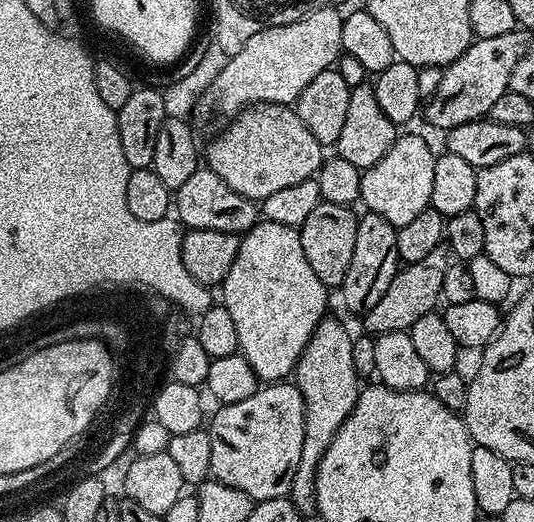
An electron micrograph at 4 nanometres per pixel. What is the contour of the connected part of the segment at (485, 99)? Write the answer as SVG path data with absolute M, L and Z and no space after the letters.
M489 38L476 39L467 51L445 66L441 83L423 108L424 121L439 131L446 132L464 122L484 119L495 106L489 100Z

